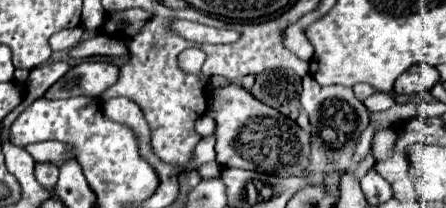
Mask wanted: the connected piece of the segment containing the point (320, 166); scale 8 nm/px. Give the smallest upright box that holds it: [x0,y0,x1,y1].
[300,76,370,184]

